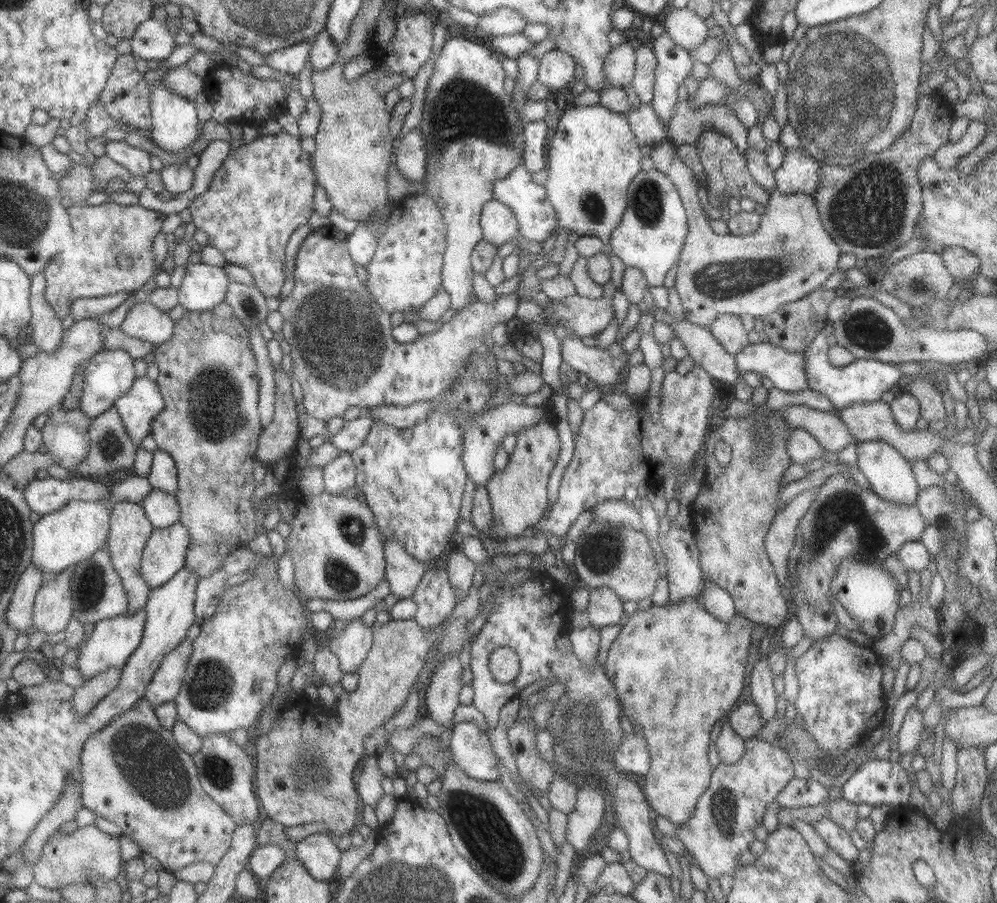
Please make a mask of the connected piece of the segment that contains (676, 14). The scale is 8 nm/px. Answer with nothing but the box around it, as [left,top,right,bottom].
[664,7,712,51]

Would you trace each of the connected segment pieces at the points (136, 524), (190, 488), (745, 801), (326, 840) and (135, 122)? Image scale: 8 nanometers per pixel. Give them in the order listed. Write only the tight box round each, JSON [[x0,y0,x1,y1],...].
[[106,502,157,613],[153,302,264,578],[677,738,795,879],[297,831,343,883],[101,53,154,132]]

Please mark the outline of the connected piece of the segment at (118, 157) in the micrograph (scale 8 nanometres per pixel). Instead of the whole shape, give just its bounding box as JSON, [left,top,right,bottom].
[106,140,152,176]

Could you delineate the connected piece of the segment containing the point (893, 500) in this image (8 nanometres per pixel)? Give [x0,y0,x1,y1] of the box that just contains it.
[857,441,920,508]

